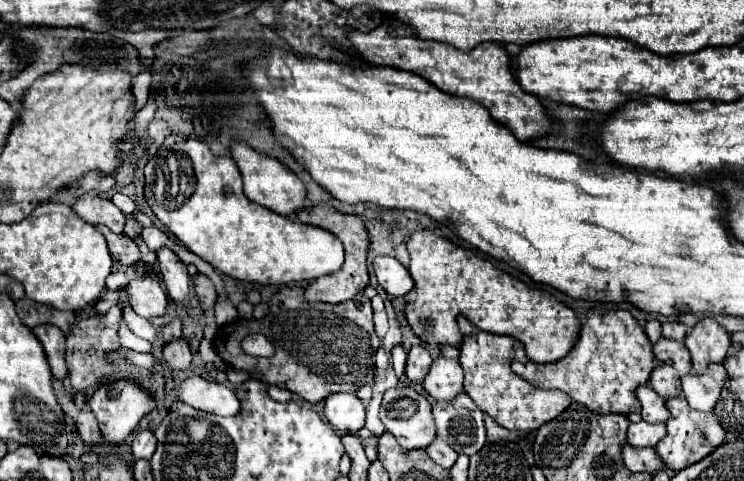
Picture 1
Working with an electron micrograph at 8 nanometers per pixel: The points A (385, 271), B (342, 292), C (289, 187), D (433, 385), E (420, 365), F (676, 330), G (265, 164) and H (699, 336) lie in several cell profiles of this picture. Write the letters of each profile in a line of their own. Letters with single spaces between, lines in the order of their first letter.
A
B
C G
D
E
F
H

